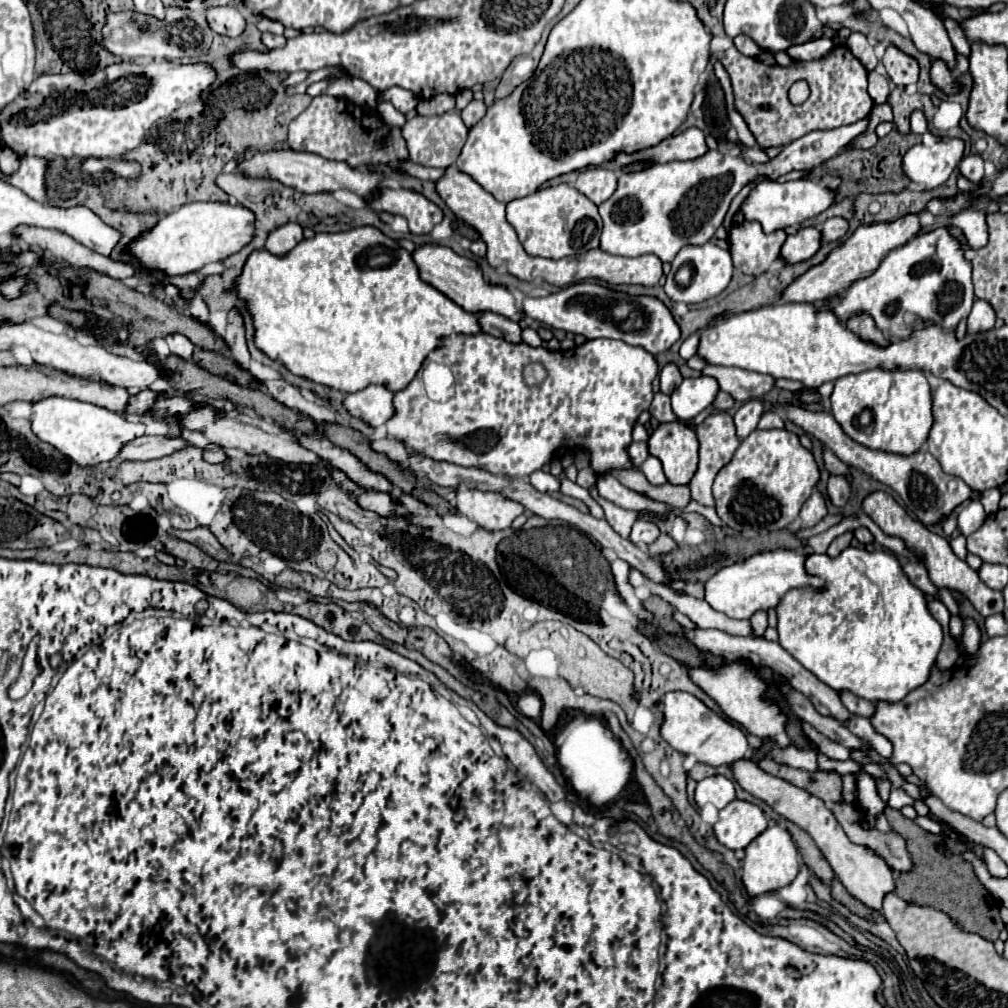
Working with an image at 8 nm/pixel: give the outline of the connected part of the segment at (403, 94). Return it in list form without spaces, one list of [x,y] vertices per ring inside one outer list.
[[[393,86],[389,90],[385,90],[381,96],[379,96],[379,102],[381,100],[389,100],[401,114],[409,114],[415,106],[417,106],[417,98],[413,92],[405,90],[405,88],[399,88],[399,86]]]

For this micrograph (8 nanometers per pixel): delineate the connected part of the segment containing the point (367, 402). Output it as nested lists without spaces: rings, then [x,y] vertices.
[[[367,386],[355,394],[347,394],[343,408],[357,420],[377,428],[393,414],[393,392],[385,386]]]

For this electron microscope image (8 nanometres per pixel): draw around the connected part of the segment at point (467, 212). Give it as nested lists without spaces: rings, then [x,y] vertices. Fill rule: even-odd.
[[[455,166],[445,168],[445,174],[435,182],[435,190],[459,220],[463,220],[465,224],[469,224],[471,228],[475,228],[479,232],[481,240],[487,244],[487,262],[493,268],[505,268],[509,274],[517,276],[519,280],[531,282],[535,278],[541,278],[547,284],[561,286],[561,288],[569,286],[573,282],[579,282],[579,280],[589,280],[589,278],[597,278],[597,280],[603,280],[613,286],[617,286],[617,284],[655,286],[659,282],[659,278],[663,276],[661,260],[653,254],[645,254],[645,256],[637,256],[637,258],[623,258],[623,256],[613,256],[613,254],[607,254],[607,252],[595,248],[595,250],[589,250],[587,254],[577,254],[573,258],[561,258],[561,260],[529,256],[525,252],[525,248],[521,246],[521,242],[517,240],[513,226],[505,218],[505,204],[495,200],[493,194],[483,190],[483,186],[479,186],[469,174],[463,174]]]

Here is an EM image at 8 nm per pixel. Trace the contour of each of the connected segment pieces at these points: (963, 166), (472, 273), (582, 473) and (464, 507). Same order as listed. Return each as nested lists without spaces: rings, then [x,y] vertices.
[[[971,154],[971,156],[961,160],[959,170],[961,170],[961,174],[965,178],[969,178],[975,184],[979,184],[983,180],[983,158],[979,154]]]
[[[423,244],[419,248],[415,248],[411,252],[415,266],[419,268],[419,276],[423,282],[431,284],[433,288],[437,288],[439,292],[443,292],[445,296],[449,296],[455,304],[459,304],[463,310],[467,312],[481,312],[481,310],[491,310],[497,312],[501,316],[507,316],[515,322],[519,322],[523,318],[523,312],[515,308],[515,298],[513,294],[503,288],[503,286],[493,286],[489,282],[485,282],[481,268],[475,260],[463,258],[459,254],[455,254],[449,246],[439,246],[439,244]]]
[[[590,467],[583,468],[578,471],[576,482],[581,487],[590,489],[596,485],[597,475],[591,470]]]
[[[471,488],[457,490],[455,508],[469,520],[477,522],[483,530],[491,532],[509,528],[511,522],[525,510],[519,502],[503,494],[471,490]]]

